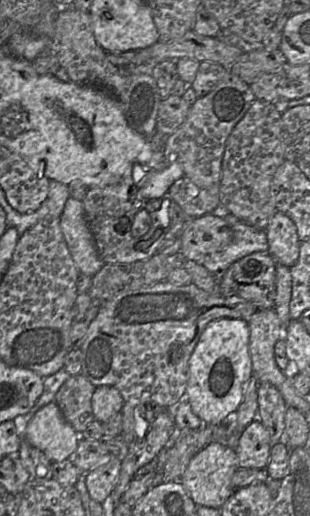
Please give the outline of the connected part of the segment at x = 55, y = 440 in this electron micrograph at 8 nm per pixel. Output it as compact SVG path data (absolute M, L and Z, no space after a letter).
M52 401L40 408L26 424L24 438L54 462L68 459L76 450L80 436Z

